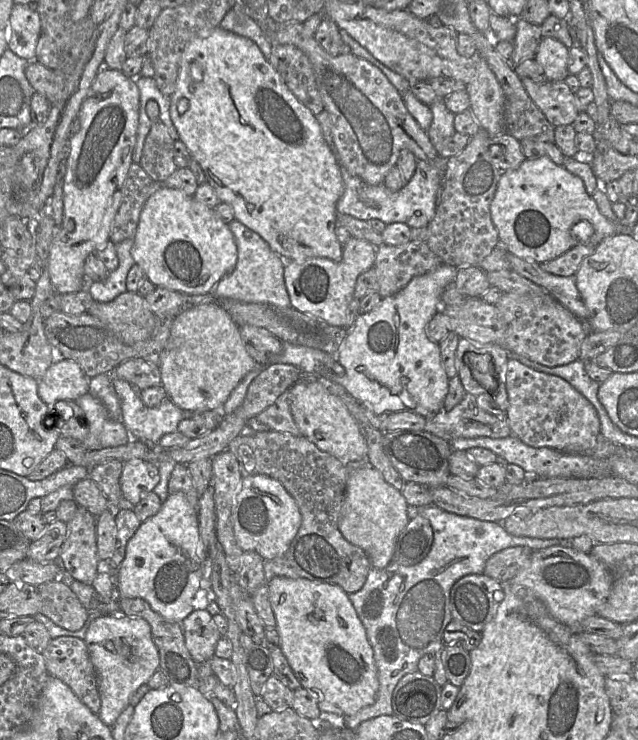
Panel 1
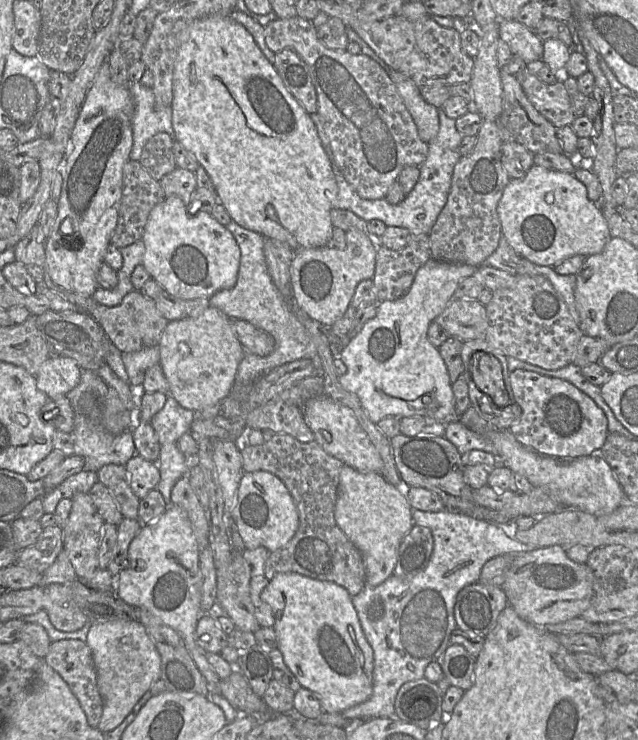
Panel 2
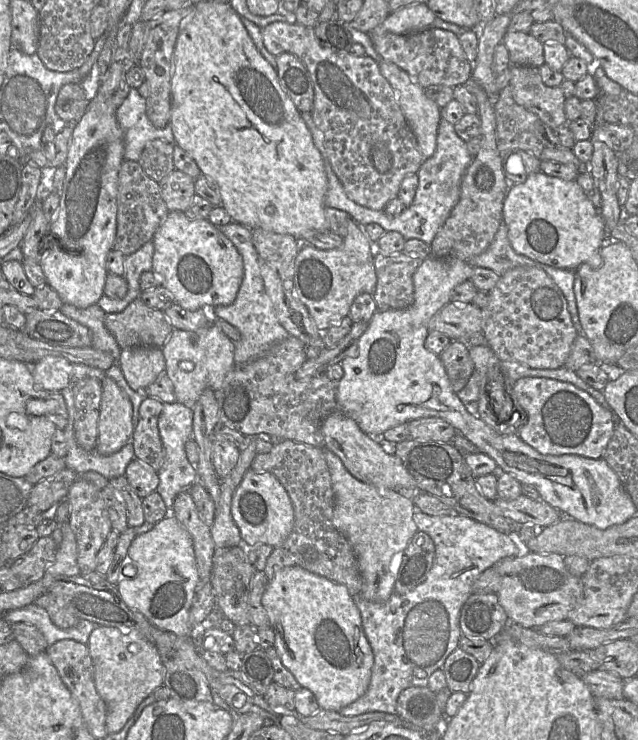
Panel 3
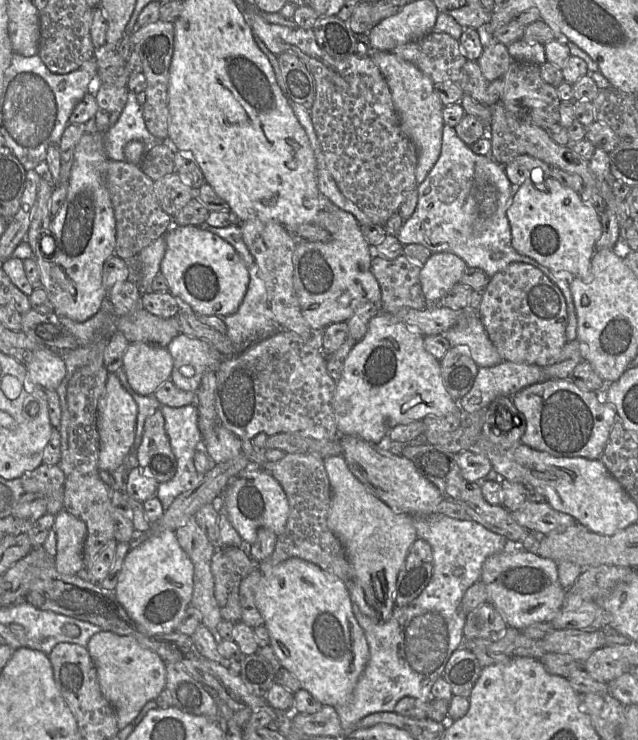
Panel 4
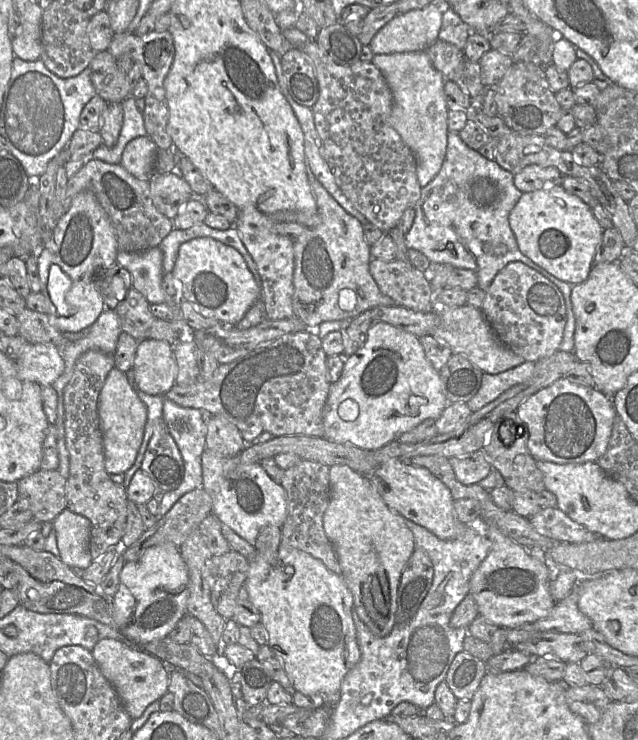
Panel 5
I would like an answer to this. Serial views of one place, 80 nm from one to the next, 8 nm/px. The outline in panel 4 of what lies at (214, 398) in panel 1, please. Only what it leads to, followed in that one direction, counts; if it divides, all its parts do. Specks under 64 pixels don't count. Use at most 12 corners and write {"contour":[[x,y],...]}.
{"contour":[[180,333],[166,348],[170,380],[196,392],[224,359],[207,341]]}

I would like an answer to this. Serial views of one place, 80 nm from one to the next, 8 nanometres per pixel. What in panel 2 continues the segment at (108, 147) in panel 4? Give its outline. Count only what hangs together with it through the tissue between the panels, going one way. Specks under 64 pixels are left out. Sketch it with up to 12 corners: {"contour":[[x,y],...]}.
{"contour":[[128,83],[134,101],[130,160],[165,132],[173,141],[171,106],[152,88]]}

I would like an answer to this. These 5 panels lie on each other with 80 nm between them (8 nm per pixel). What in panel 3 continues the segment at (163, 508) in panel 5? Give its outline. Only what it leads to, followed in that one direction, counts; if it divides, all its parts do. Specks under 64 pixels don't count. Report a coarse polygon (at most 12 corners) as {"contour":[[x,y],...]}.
{"contour":[[163,403],[158,429],[165,450],[157,492],[172,511],[198,481],[185,444],[193,408]]}

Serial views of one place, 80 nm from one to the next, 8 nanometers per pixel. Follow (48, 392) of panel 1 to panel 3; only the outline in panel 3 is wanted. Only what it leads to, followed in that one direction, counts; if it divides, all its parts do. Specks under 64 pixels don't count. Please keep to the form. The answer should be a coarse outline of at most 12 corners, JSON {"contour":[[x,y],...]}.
{"contour":[[45,356],[29,366],[35,385],[49,392],[68,386],[72,363]]}

